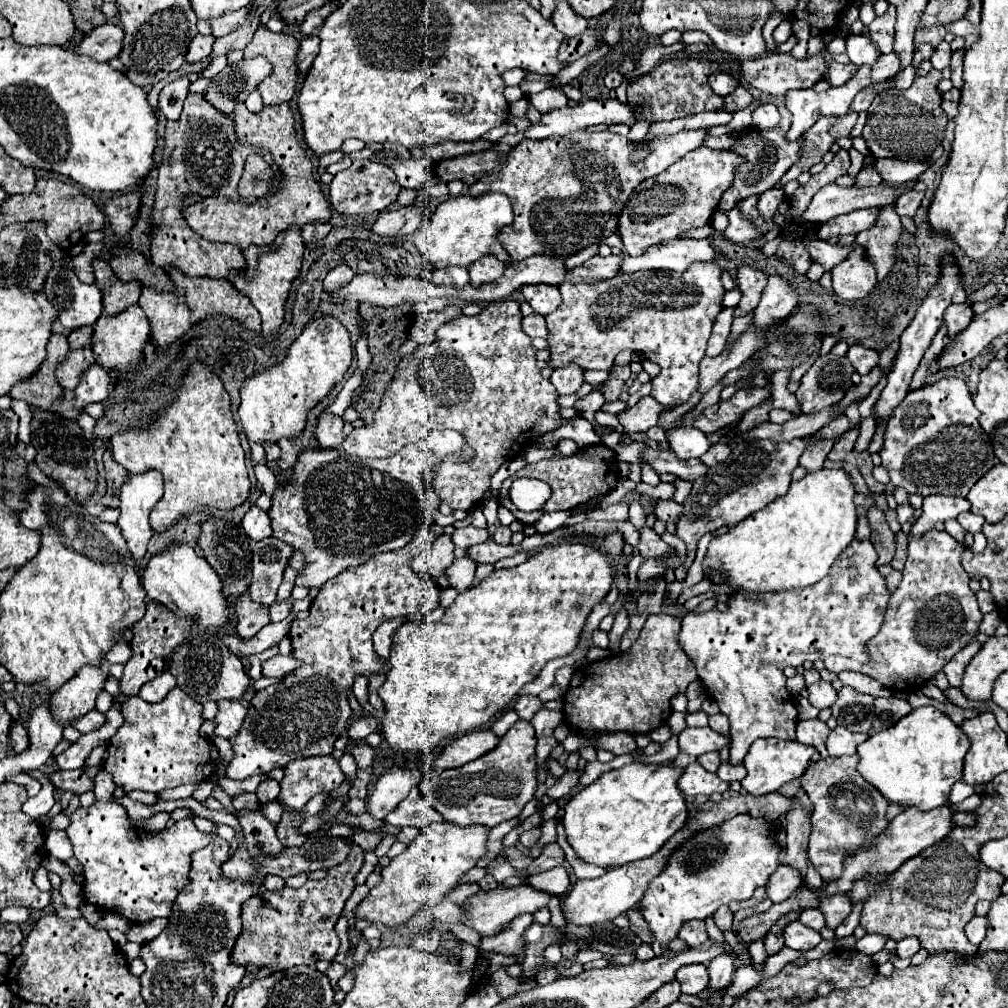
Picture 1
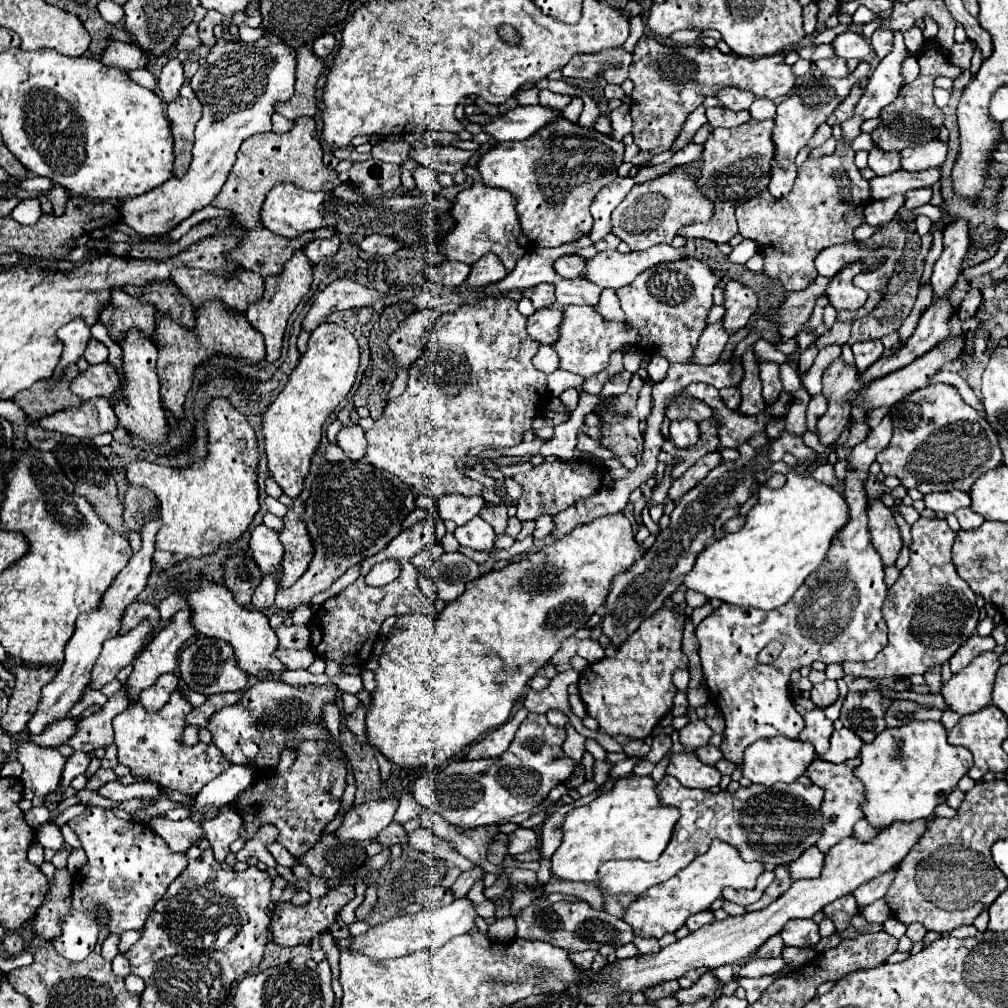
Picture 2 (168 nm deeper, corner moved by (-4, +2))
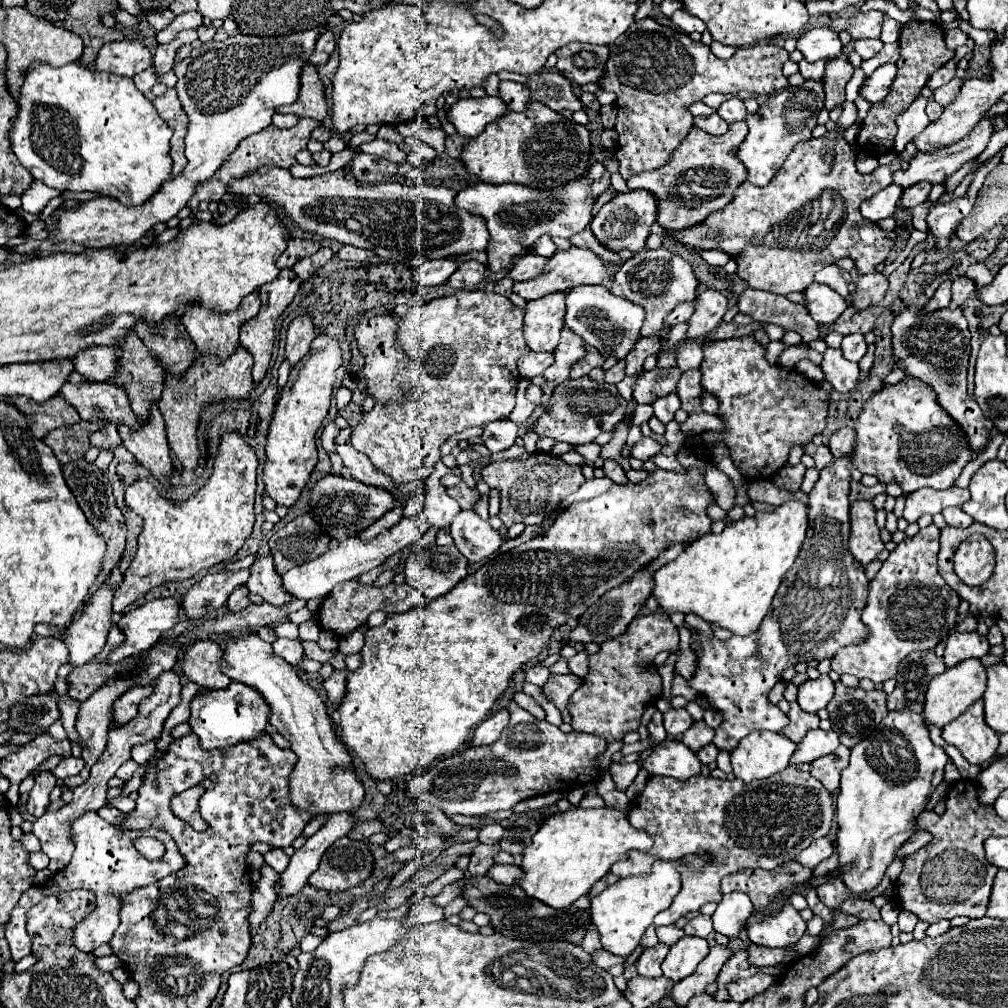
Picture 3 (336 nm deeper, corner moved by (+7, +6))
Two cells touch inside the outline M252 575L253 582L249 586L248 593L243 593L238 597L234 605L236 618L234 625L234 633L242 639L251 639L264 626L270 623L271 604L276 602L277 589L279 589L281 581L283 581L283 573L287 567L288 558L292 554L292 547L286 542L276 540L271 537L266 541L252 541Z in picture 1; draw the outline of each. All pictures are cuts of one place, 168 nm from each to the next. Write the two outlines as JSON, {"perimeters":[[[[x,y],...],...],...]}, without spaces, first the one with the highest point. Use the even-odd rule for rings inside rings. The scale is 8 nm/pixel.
{"perimeters":[[[[271,537],[266,541],[252,541],[252,575],[248,597],[252,602],[271,607],[276,602],[277,589],[283,581],[292,547]]],[[[243,593],[238,598],[234,605],[234,625],[237,625],[237,629],[234,627],[234,633],[242,639],[251,639],[270,623],[270,610],[268,606],[252,602],[248,593]]]]}

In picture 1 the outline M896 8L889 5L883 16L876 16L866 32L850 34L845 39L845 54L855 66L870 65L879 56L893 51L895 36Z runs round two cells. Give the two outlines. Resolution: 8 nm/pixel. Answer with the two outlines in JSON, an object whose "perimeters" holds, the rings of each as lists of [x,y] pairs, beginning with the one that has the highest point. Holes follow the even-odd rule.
{"perimeters":[[[[889,5],[887,12],[883,16],[876,16],[866,29],[868,37],[875,43],[881,55],[890,54],[893,51],[895,23],[896,8]]],[[[867,32],[862,34],[851,33],[845,39],[845,45],[845,54],[849,56],[851,63],[858,67],[875,63],[879,56],[882,56],[875,43],[868,37]]]]}

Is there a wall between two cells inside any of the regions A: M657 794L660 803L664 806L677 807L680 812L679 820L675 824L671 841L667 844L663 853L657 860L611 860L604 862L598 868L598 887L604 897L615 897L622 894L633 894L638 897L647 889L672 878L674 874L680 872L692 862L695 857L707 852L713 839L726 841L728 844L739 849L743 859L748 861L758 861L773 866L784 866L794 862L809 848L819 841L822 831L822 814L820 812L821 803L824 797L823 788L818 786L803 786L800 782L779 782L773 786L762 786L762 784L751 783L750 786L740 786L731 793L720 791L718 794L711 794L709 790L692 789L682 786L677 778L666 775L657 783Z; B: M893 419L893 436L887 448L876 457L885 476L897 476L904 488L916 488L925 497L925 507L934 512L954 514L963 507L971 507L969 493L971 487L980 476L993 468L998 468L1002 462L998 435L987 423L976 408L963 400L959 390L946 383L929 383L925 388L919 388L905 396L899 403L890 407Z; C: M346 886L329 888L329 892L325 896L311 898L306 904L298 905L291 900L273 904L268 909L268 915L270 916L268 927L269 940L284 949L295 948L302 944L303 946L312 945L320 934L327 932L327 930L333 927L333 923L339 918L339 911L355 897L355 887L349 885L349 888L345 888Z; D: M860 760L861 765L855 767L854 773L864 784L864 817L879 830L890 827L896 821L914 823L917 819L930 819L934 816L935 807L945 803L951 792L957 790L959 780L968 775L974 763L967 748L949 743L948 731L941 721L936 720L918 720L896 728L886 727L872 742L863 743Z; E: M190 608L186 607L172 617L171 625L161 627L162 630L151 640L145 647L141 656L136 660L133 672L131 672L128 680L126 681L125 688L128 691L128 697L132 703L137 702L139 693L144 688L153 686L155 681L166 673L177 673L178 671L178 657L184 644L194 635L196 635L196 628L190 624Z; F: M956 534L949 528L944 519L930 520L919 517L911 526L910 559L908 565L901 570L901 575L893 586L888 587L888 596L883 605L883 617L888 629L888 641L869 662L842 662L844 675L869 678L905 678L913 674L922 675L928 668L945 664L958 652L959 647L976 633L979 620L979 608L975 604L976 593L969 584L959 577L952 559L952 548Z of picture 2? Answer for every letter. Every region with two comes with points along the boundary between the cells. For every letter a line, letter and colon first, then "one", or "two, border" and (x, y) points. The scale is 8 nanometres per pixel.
A: one
B: two, border (967, 493), (959, 489), (951, 489), (947, 491), (931, 491), (925, 495)
C: one
D: one
E: one
F: one

